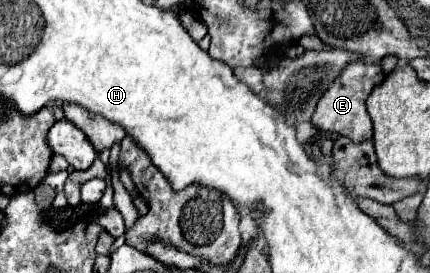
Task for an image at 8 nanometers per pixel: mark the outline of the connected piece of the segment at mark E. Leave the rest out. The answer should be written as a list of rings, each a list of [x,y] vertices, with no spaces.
[[[362,58],[348,62],[344,70],[336,76],[336,80],[320,96],[316,110],[312,114],[312,120],[310,120],[312,126],[324,132],[350,136],[354,142],[372,138],[372,120],[368,118],[364,102],[366,102],[366,96],[370,94],[370,88],[374,88],[374,84],[380,84],[382,78],[384,78],[384,72],[378,64],[372,64],[372,62],[366,64]]]

